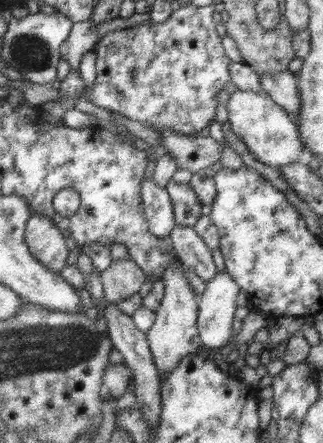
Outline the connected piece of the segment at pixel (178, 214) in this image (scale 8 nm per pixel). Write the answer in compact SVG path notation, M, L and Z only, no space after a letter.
M171 179L164 189L170 198L175 224L192 228L195 221L204 213L204 208L194 195L193 189L188 183L179 184Z

